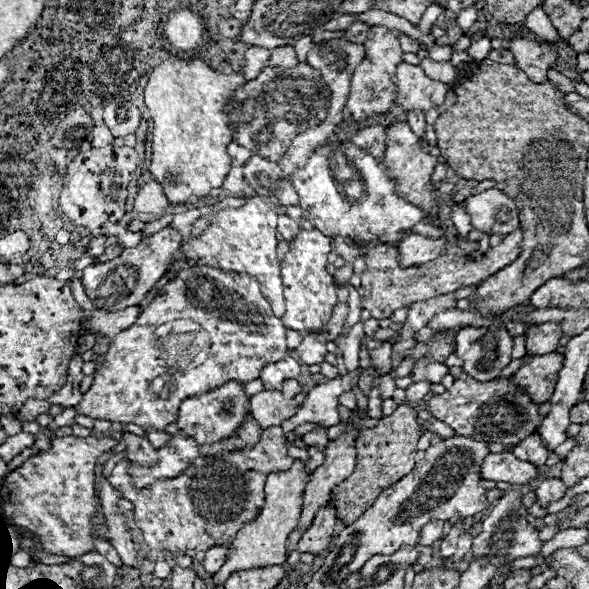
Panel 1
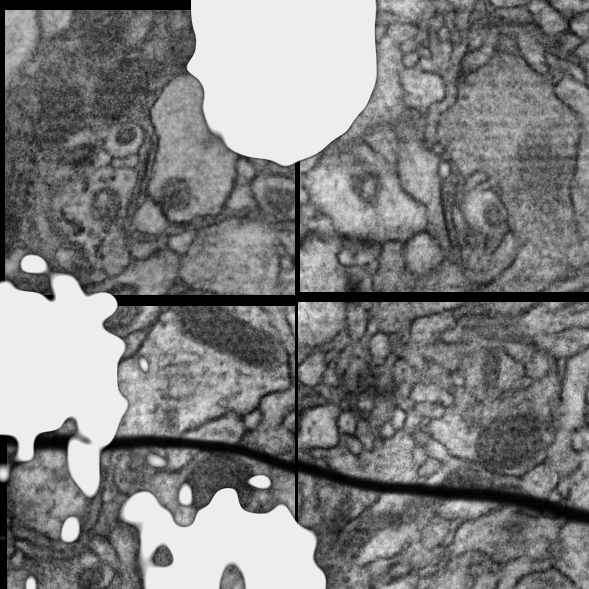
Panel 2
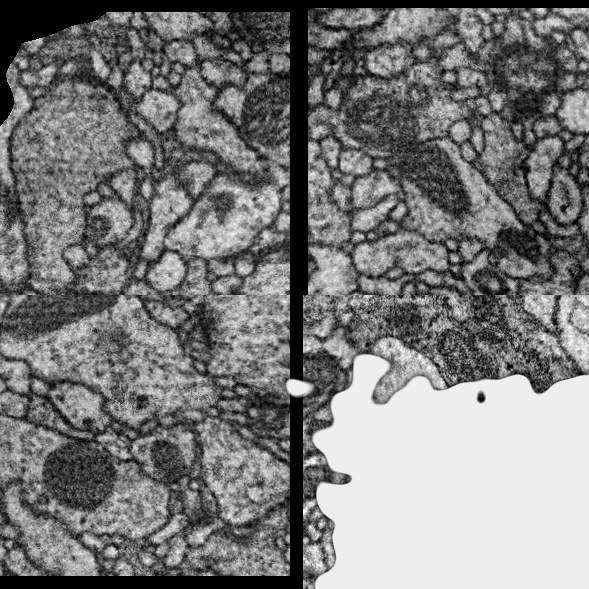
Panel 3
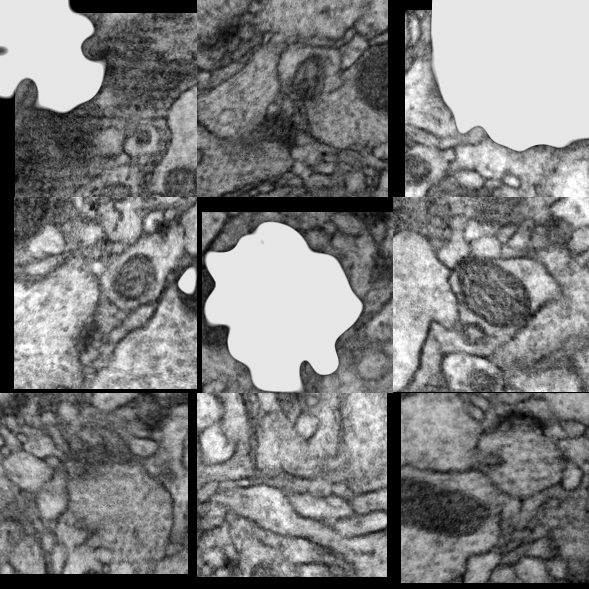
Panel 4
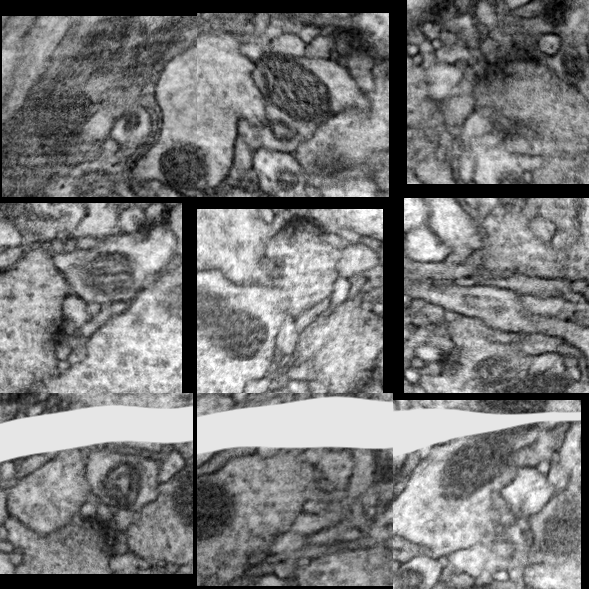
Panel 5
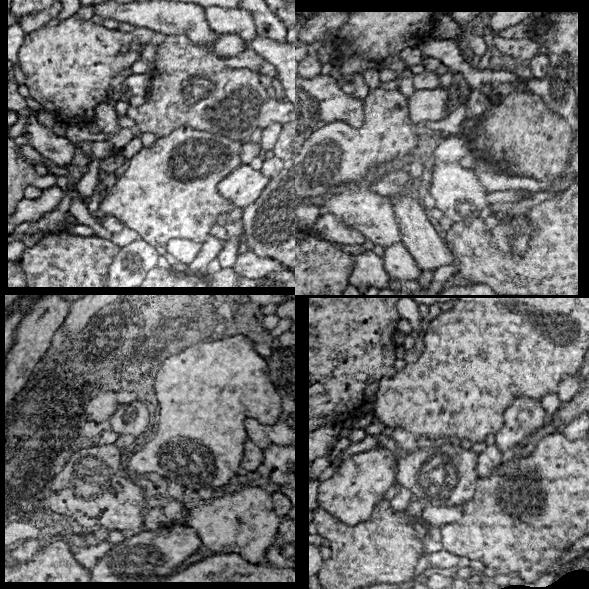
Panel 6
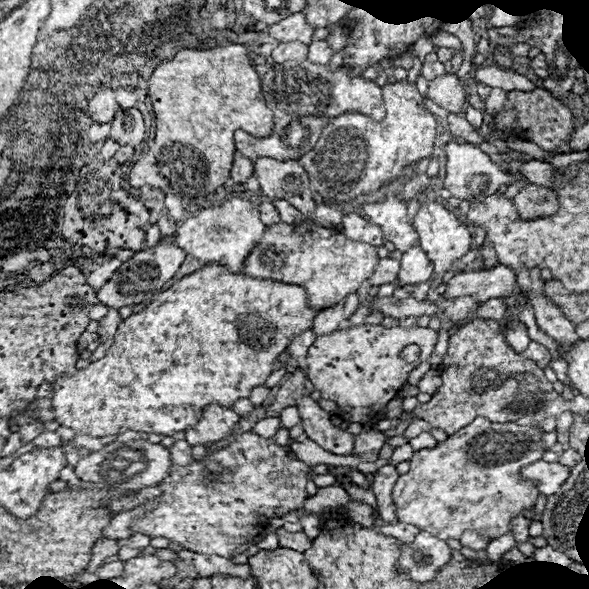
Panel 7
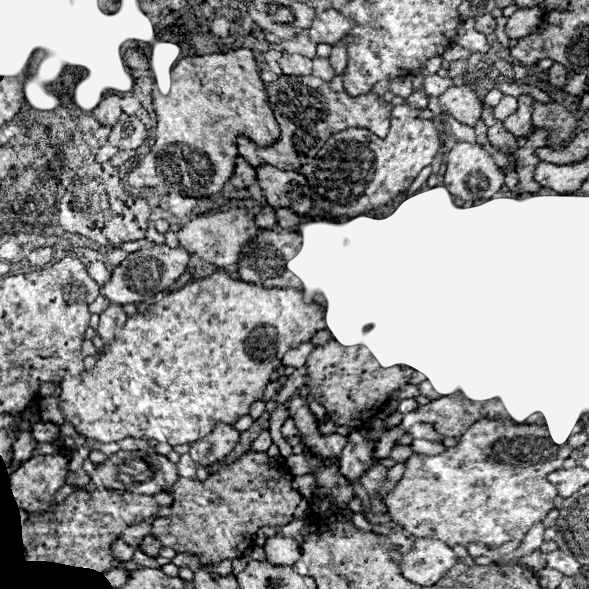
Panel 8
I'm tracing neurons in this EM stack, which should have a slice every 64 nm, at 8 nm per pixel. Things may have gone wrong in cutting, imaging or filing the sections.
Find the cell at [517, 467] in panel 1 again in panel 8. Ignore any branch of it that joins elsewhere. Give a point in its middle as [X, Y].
[568, 481]

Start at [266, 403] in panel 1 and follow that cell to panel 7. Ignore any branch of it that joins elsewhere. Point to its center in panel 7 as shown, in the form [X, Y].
[266, 429]

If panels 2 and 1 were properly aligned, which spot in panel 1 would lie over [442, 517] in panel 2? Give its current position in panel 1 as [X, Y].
[436, 517]

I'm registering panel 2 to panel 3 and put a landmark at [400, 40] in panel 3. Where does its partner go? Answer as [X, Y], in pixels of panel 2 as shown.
[489, 354]

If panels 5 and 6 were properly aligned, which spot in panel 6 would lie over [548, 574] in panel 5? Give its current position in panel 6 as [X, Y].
[261, 261]

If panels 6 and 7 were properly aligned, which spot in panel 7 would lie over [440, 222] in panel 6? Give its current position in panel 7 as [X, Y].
[456, 210]

